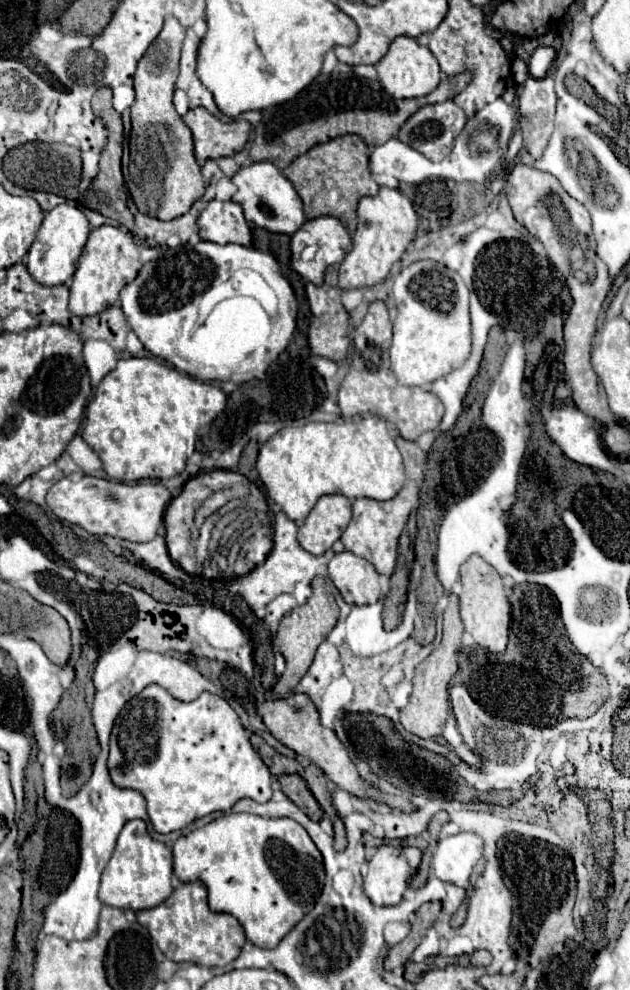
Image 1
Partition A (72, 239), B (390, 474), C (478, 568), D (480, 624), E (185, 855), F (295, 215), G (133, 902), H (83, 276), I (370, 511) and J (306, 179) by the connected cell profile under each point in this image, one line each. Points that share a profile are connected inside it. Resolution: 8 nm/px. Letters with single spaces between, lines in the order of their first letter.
A
B
C D
E
F
G
H
I
J

